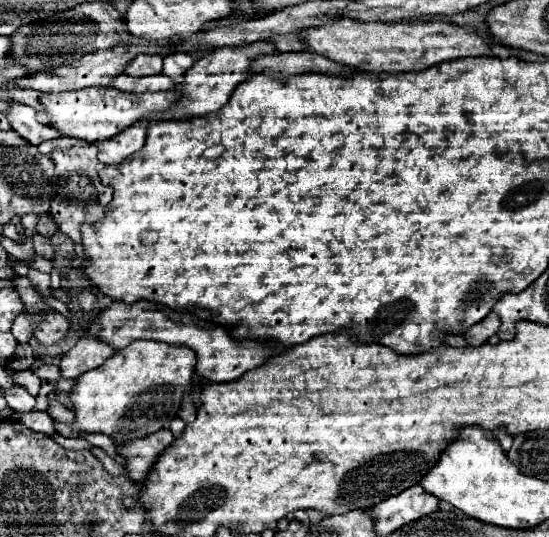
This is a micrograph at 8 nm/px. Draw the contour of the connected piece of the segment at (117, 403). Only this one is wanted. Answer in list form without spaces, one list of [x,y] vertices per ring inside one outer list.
[[[133,341],[125,349],[115,351],[113,357],[109,357],[103,365],[83,373],[75,387],[71,389],[71,401],[75,407],[75,431],[91,431],[91,433],[105,433],[113,439],[125,439],[123,443],[131,443],[133,439],[147,437],[163,427],[169,427],[169,423],[177,417],[181,409],[183,395],[187,387],[191,385],[193,373],[195,373],[195,353],[183,345],[167,345],[161,341]]]

